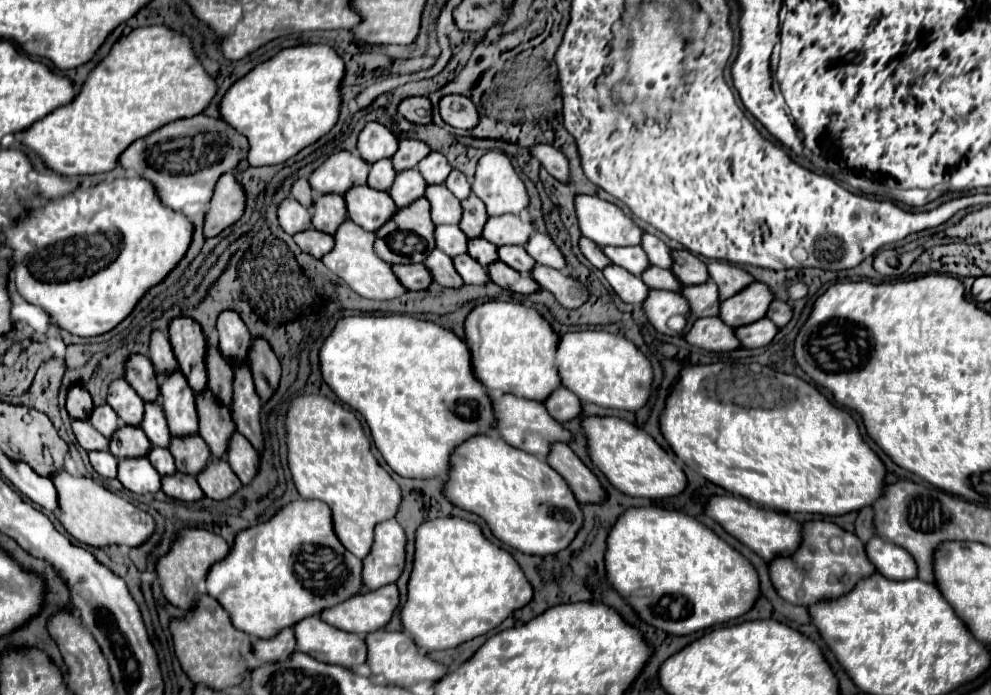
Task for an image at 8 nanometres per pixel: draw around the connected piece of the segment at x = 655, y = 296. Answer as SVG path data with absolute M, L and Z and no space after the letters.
M650 289L650 295L642 301L642 311L646 315L646 321L658 333L674 335L674 331L668 327L668 319L674 317L674 315L686 315L688 313L688 303L676 291Z

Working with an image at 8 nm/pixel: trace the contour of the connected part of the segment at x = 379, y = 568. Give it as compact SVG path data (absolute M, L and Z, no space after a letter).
M390 519L374 527L374 543L370 555L362 559L362 583L368 589L394 583L404 567L404 531Z

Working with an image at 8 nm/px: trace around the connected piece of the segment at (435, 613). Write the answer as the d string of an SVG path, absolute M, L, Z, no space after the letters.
M460 517L424 521L416 529L414 545L416 551L408 579L408 597L400 609L400 621L404 631L414 639L422 653L458 647L468 639L484 635L490 629L498 627L514 609L524 607L532 599L532 587L514 557L498 545L490 543L480 533L476 523L464 521Z

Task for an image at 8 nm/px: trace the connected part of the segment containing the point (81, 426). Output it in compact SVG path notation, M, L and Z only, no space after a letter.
M70 419L70 429L80 447L86 451L108 451L108 439L102 437L86 419Z

